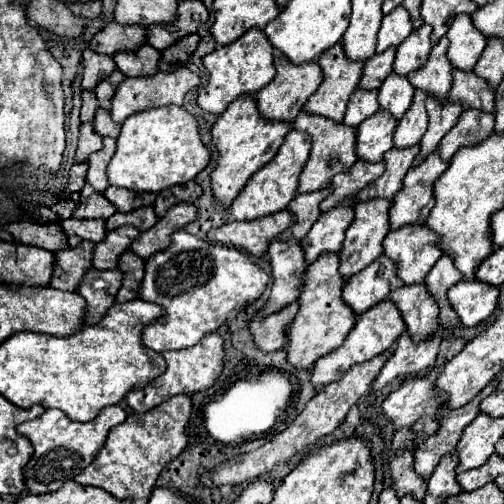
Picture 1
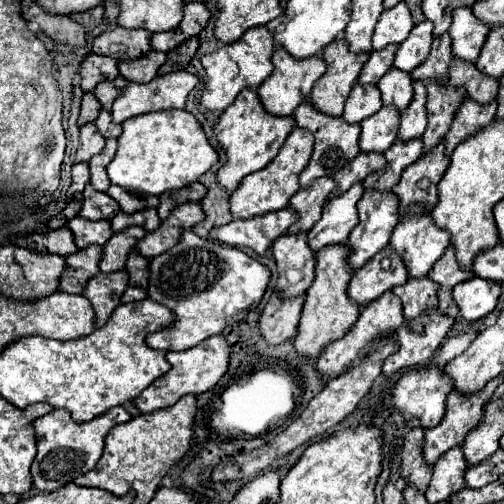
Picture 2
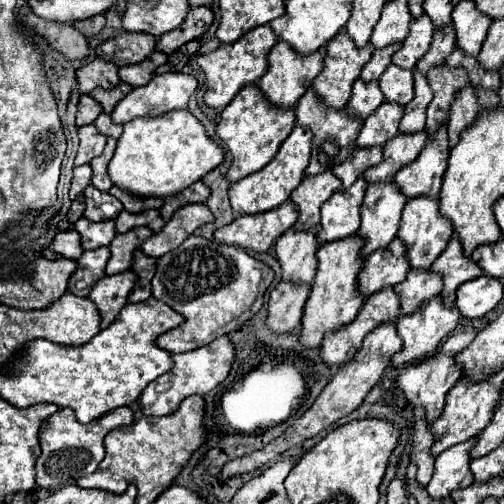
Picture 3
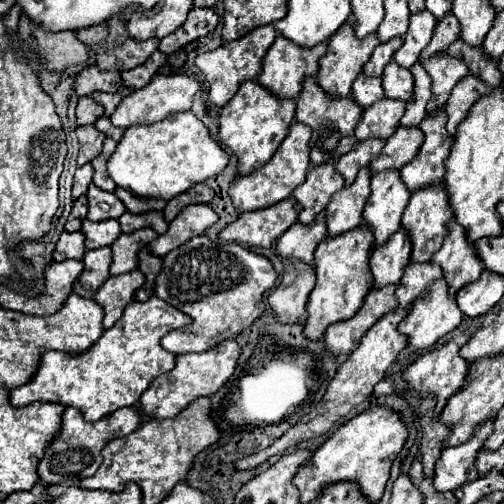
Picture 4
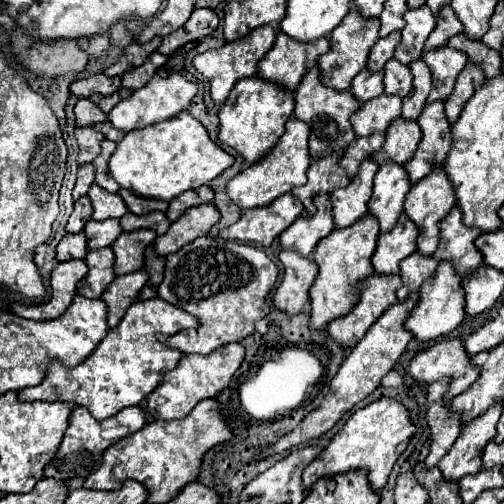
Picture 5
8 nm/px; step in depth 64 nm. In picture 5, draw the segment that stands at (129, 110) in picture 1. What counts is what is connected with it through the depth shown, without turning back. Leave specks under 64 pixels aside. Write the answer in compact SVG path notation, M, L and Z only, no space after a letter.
M170 74L168 78L152 76L152 80L148 80L148 84L144 84L144 88L138 88L132 92L130 98L120 100L112 108L108 118L110 118L112 126L118 130L124 130L124 132L138 130L148 124L156 124L156 122L162 122L162 120L168 120L168 118L180 114L182 110L186 110L190 106L196 92L198 92L198 86L194 82L188 82L182 74Z

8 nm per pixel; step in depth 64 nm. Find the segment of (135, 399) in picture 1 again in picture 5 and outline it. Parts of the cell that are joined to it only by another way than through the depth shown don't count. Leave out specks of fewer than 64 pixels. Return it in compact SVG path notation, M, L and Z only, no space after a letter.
M238 342L216 348L212 354L184 354L178 368L166 373L162 384L146 398L146 408L154 420L172 420L184 418L190 410L206 398L216 398L224 388L230 386L234 372L240 368L244 360L244 346Z

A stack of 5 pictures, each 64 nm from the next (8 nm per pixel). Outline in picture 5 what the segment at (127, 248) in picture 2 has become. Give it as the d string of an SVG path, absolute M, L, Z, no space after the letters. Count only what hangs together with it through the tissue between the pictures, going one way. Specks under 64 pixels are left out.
M152 230L122 232L122 236L112 244L112 250L116 254L116 262L114 262L116 276L142 270L144 250L154 240L156 240L156 232L152 232Z

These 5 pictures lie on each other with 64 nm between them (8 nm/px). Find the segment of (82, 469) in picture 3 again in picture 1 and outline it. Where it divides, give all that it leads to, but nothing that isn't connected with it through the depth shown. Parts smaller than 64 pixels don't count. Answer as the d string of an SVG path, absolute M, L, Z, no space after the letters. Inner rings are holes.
M108 406L104 408L96 420L92 422L72 422L64 412L60 410L46 410L42 416L24 422L18 426L20 434L26 434L32 440L34 456L24 468L24 482L26 488L34 494L48 494L56 492L64 482L78 476L86 466L92 464L98 450L104 446L104 440L112 426L118 426L126 420L126 412L120 406ZM44 458L44 464L42 464Z

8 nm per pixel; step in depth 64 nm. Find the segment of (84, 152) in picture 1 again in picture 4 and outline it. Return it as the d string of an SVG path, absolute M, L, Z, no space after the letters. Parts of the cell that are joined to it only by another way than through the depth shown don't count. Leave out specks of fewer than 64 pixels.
M80 126L76 128L76 136L80 142L80 154L78 154L78 166L84 166L92 158L96 158L102 152L104 134L98 132L94 126Z

